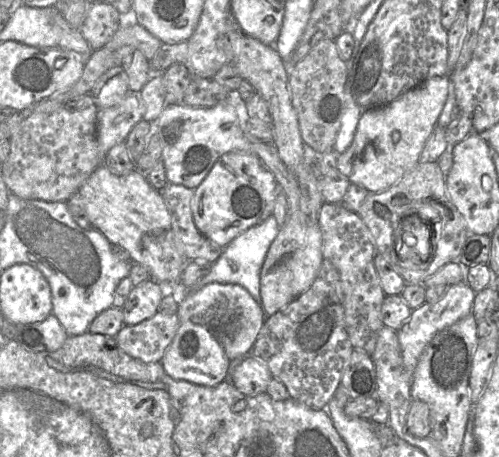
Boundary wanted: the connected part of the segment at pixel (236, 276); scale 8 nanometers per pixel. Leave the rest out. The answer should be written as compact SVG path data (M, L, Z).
M270 215L259 224L250 227L235 239L233 239L222 251L219 258L212 263L208 275L200 279L193 288L199 289L206 284L217 282L222 284L239 284L243 286L251 296L261 304L260 298L260 272L266 254L279 232L274 215Z

